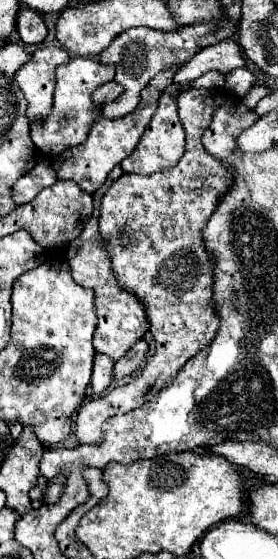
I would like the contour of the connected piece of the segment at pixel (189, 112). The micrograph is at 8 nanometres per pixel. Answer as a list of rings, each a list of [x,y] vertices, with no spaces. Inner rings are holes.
[[[186,89],[178,95],[178,115],[186,131],[186,151],[182,159],[170,167],[162,169],[160,173],[152,175],[138,175],[128,173],[120,177],[102,197],[100,207],[100,237],[104,243],[104,249],[108,251],[112,273],[118,281],[118,287],[124,291],[130,291],[136,295],[146,311],[150,333],[156,341],[156,353],[150,357],[144,369],[136,371],[130,383],[124,383],[122,387],[114,387],[102,397],[90,399],[84,403],[78,411],[76,419],[76,439],[80,445],[100,445],[104,437],[102,423],[118,413],[130,413],[132,409],[144,405],[144,401],[152,399],[168,379],[176,377],[178,371],[202,349],[206,347],[214,333],[216,333],[216,313],[212,313],[212,265],[208,265],[208,253],[204,253],[204,243],[200,241],[200,229],[204,227],[204,221],[208,221],[208,215],[212,215],[212,209],[216,207],[216,201],[222,197],[222,191],[228,187],[228,181],[232,181],[232,173],[228,171],[228,165],[220,165],[214,157],[208,157],[202,147],[202,133],[208,129],[212,121],[212,107],[216,101],[220,101],[220,93],[210,89]],[[126,229],[130,233],[130,243],[118,241],[118,231]]]

